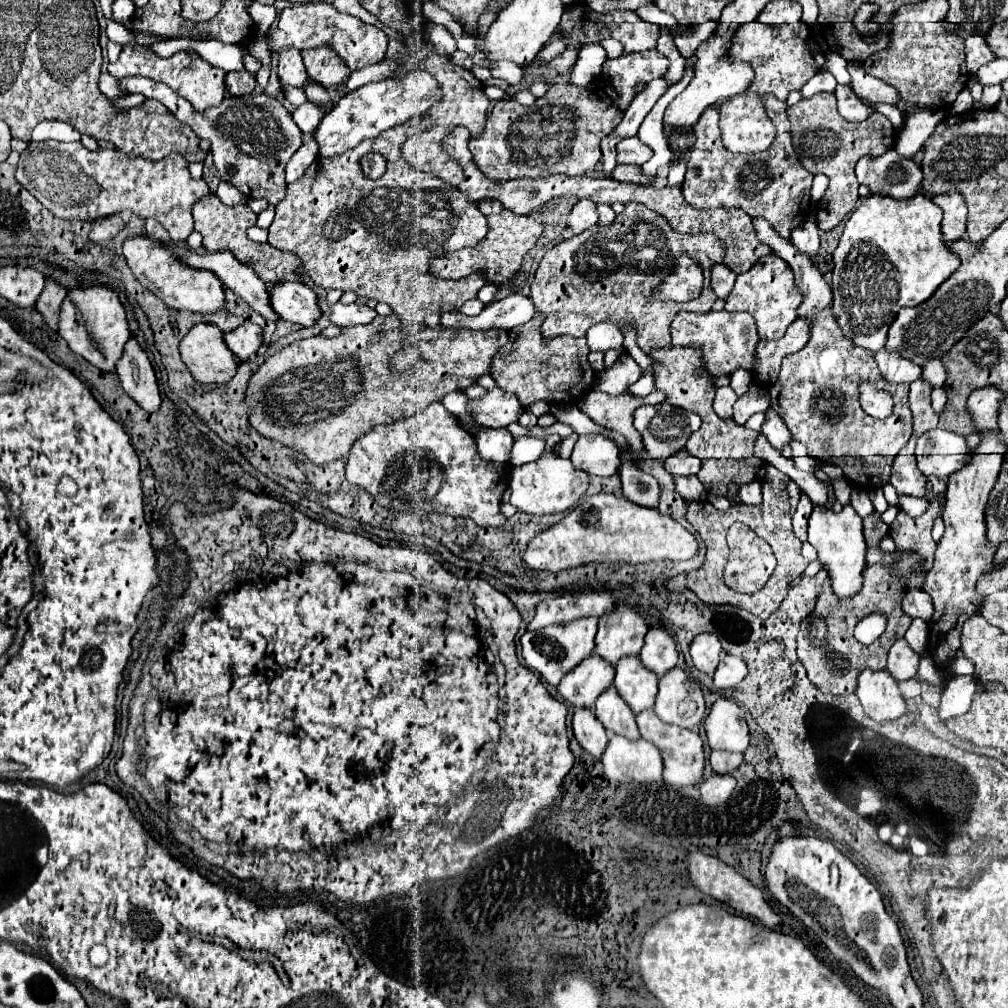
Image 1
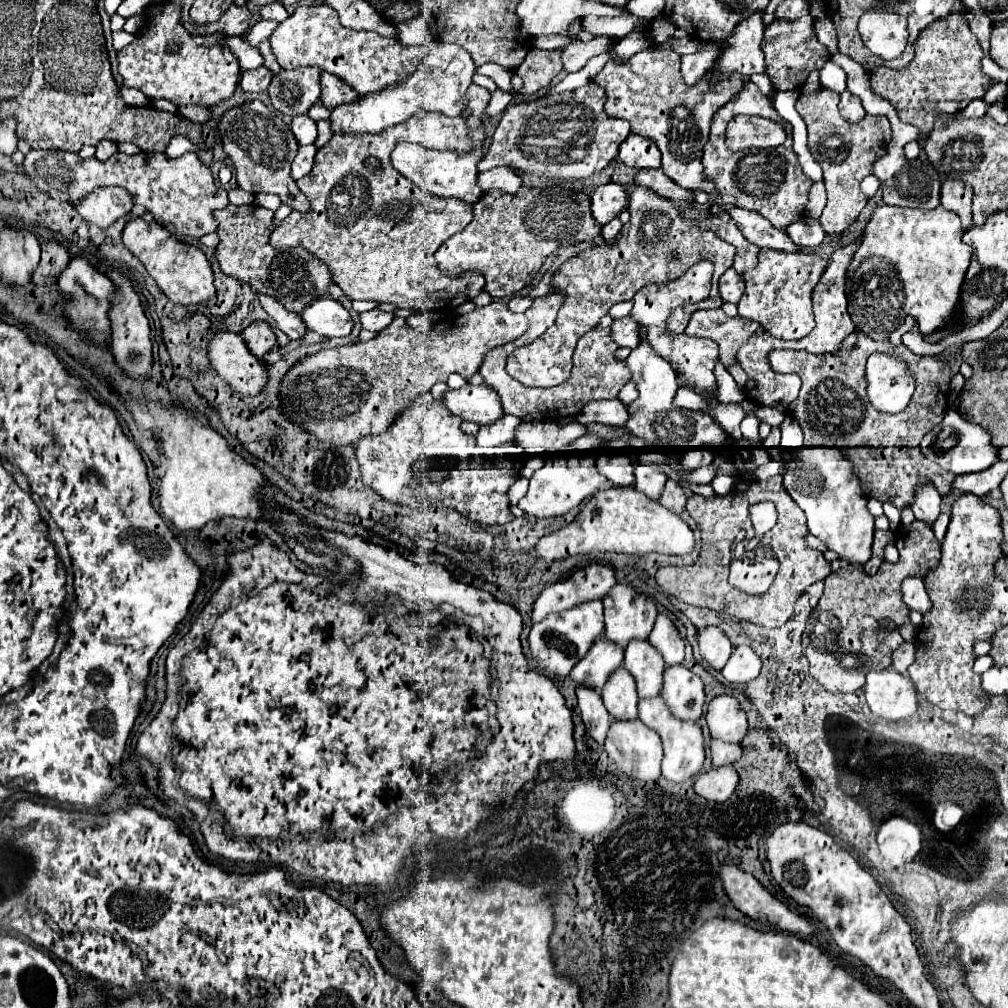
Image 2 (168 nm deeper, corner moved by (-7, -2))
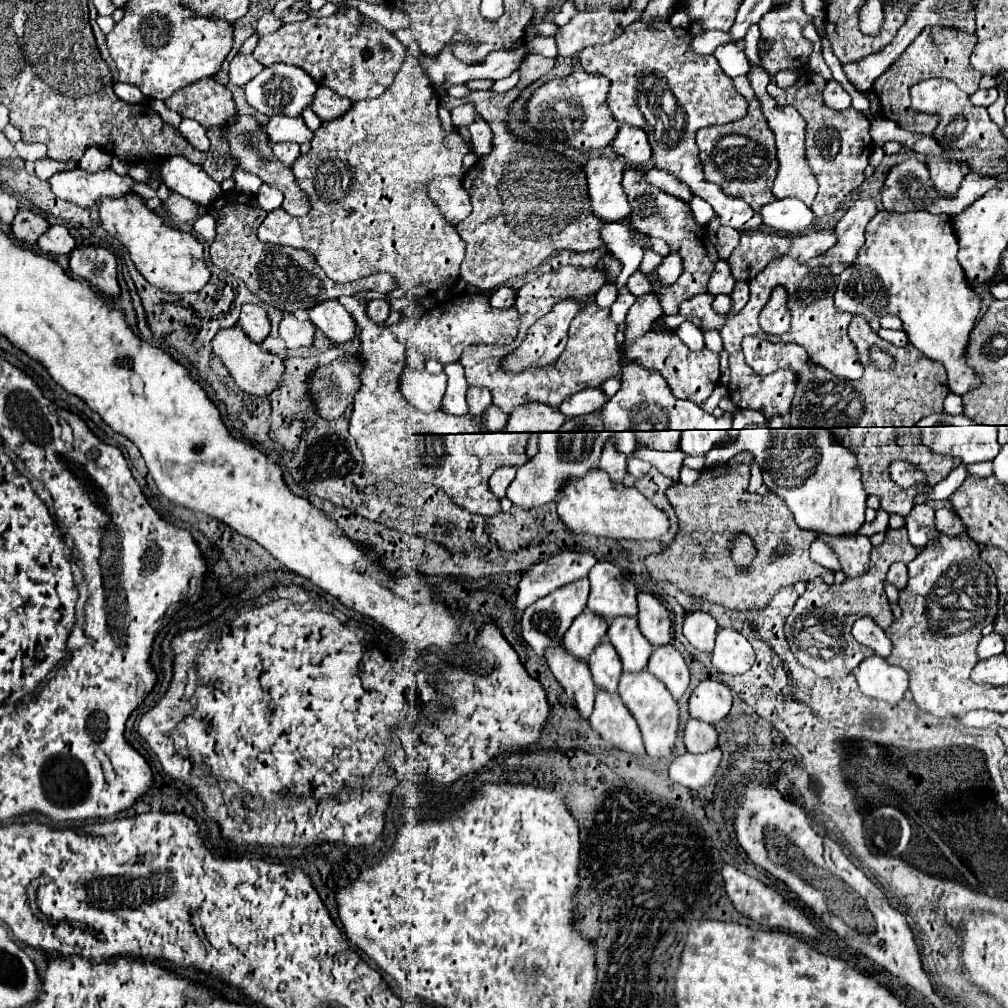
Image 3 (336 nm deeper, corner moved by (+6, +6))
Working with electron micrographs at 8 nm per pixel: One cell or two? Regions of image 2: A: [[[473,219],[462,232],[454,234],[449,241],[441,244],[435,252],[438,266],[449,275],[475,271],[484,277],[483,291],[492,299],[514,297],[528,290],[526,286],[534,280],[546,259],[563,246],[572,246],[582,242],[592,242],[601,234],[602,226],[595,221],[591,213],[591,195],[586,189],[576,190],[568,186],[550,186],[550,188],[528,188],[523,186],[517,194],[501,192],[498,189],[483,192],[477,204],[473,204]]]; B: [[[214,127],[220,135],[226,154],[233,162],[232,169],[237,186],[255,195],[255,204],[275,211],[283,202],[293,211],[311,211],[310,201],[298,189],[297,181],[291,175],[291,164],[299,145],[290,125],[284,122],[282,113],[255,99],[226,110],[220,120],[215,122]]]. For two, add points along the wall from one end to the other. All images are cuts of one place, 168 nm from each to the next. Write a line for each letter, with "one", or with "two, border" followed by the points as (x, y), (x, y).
A: one
B: two, border (255, 195), (260, 192), (273, 193), (281, 201)

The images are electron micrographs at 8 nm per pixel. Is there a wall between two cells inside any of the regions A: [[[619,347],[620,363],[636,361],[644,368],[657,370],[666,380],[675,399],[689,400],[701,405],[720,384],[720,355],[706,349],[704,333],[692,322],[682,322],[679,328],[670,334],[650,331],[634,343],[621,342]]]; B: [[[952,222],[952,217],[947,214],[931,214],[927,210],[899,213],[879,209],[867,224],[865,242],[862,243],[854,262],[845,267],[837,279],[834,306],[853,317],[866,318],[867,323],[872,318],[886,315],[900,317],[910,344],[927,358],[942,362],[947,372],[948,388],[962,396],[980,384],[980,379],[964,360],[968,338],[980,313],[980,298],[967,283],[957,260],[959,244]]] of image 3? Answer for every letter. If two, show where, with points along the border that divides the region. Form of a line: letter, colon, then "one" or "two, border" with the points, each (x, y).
A: two, border (672, 332), (691, 350), (705, 349)
B: one

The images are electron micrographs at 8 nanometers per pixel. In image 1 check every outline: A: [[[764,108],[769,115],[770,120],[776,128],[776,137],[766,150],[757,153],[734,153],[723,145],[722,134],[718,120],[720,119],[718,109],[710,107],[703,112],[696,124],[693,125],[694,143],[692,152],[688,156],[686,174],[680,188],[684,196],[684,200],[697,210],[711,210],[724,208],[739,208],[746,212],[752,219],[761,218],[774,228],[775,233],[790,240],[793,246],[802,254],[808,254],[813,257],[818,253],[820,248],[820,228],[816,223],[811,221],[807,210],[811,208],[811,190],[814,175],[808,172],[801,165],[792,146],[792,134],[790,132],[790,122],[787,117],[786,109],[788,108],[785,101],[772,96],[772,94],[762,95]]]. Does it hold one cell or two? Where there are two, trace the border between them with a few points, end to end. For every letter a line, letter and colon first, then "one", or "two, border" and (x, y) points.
A: two, border (809, 218), (790, 233), (790, 240)

